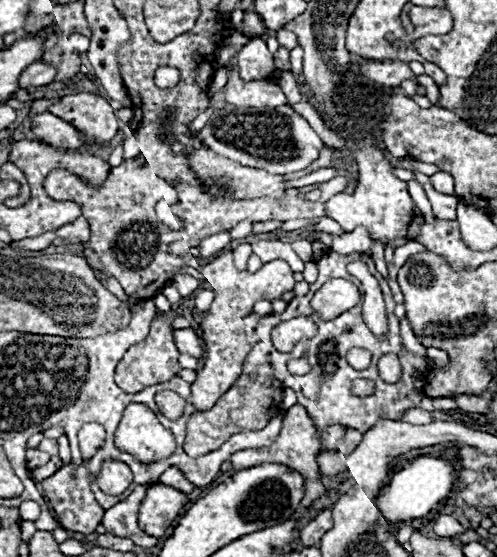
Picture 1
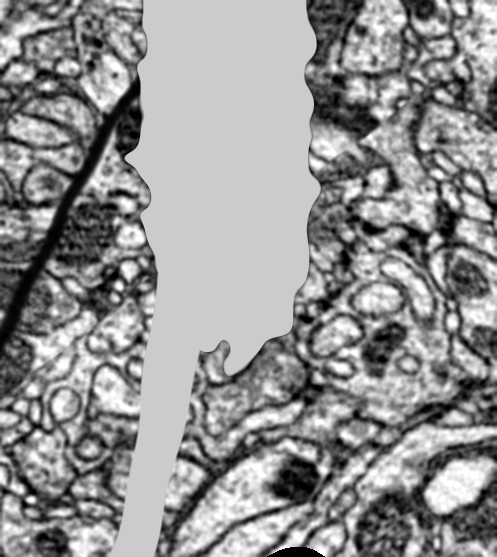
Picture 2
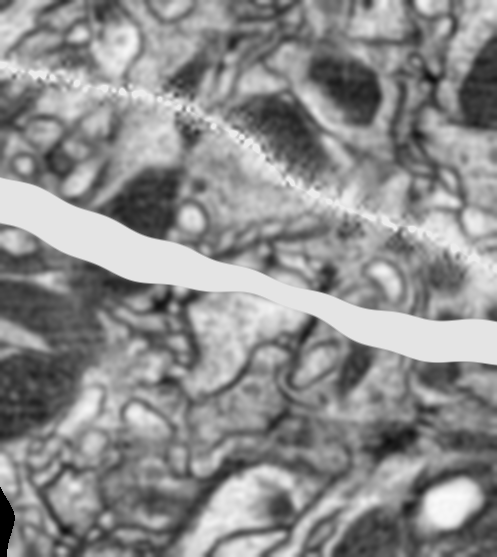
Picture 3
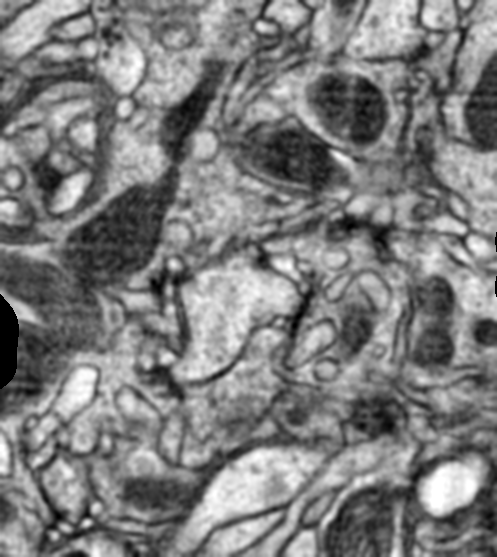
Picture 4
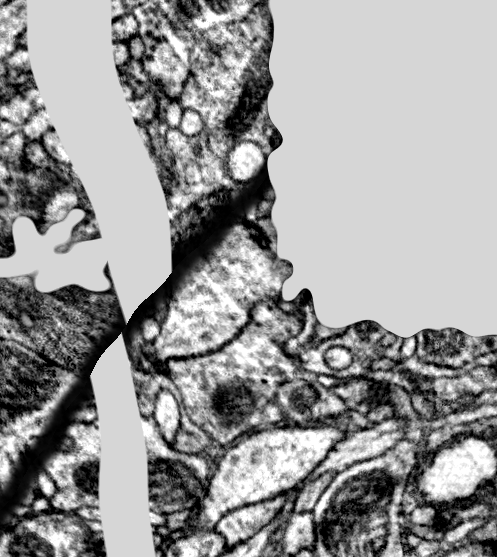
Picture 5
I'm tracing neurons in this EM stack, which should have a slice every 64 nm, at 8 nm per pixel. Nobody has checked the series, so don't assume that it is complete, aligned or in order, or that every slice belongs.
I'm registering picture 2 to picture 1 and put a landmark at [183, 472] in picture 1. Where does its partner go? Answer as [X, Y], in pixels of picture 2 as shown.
[199, 448]

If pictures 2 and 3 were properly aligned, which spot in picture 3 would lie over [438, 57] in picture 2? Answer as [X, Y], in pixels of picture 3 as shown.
[437, 34]

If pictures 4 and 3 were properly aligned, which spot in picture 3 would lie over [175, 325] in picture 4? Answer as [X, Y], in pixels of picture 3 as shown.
[182, 341]

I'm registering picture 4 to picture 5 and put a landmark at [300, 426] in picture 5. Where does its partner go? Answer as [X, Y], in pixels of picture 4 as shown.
[299, 438]

